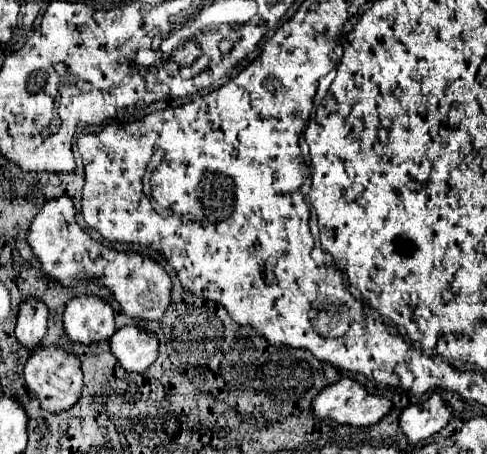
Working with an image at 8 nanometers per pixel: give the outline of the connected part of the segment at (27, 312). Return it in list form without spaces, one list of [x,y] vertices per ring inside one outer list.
[[[28,297],[26,301],[22,301],[18,311],[18,325],[16,325],[18,341],[28,349],[36,349],[42,337],[46,335],[46,323],[48,323],[46,303]]]

